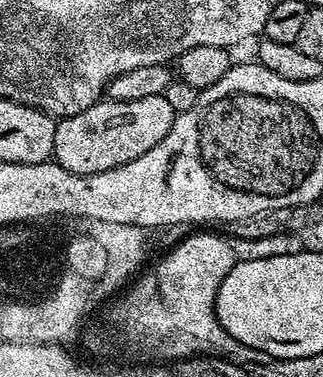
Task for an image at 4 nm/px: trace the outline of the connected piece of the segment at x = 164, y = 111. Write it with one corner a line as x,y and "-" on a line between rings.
164,95
143,97
143,101
98,101
60,120
55,129
53,159
76,175
113,171
127,161
135,161
147,149
155,149
171,129
175,112

